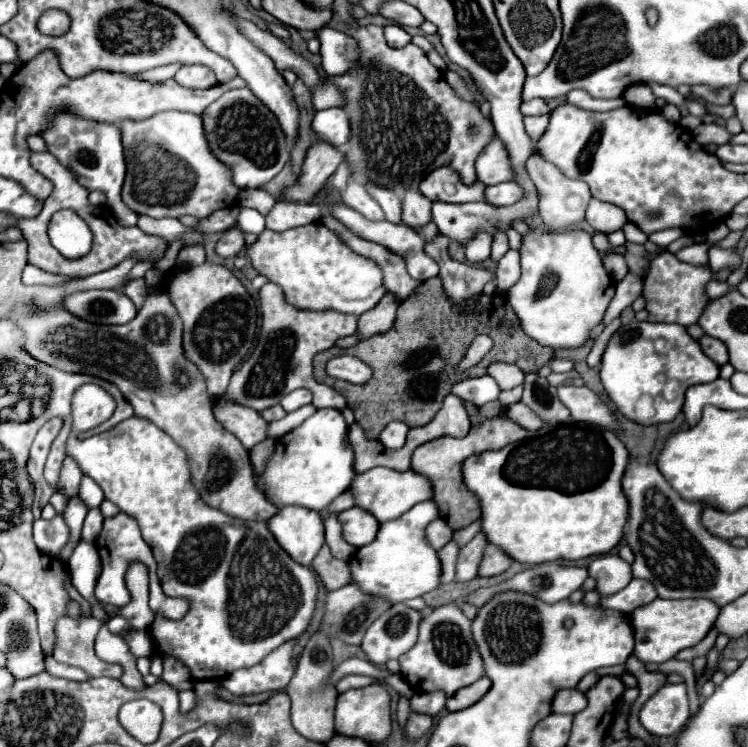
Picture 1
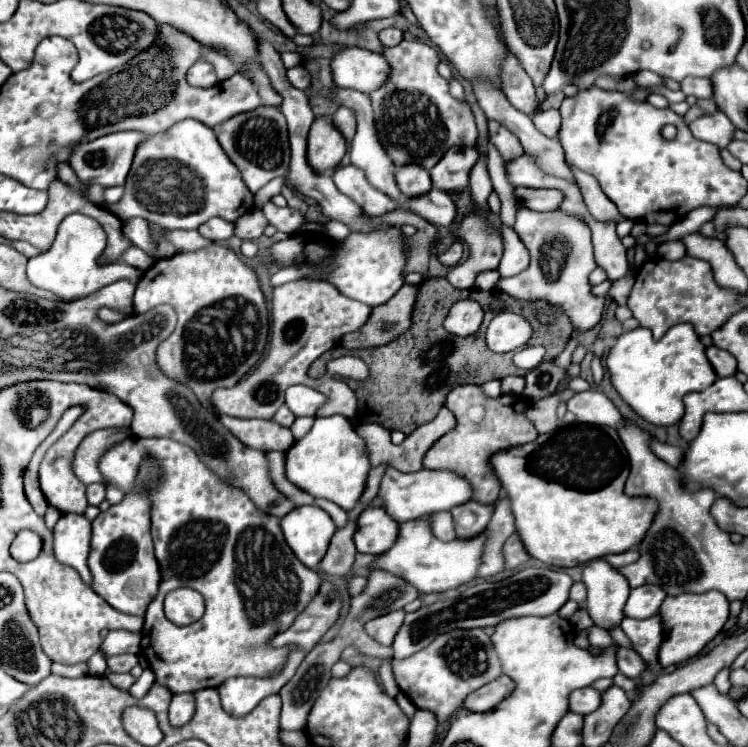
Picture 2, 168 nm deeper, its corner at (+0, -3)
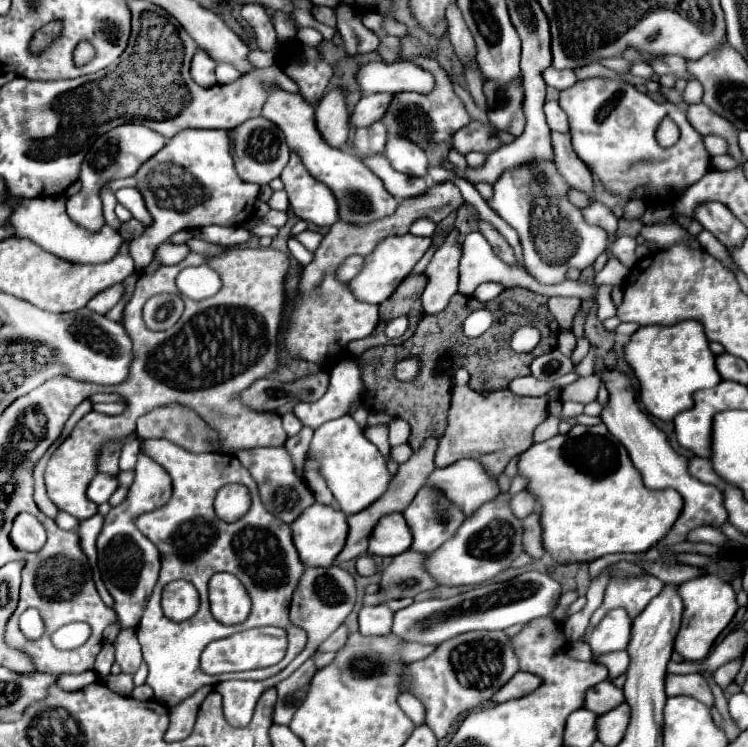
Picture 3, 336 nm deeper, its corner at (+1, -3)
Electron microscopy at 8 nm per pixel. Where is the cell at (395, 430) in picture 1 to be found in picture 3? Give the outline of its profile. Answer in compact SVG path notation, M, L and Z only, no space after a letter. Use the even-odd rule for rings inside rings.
M391 420L389 424L389 444L399 446L409 438L409 424L405 420Z

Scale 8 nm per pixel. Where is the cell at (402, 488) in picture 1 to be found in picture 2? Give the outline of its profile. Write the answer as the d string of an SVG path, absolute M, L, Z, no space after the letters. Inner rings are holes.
M388 467L384 478L382 478L378 494L386 502L384 510L388 512L388 516L392 516L396 522L408 522L408 520L414 520L424 514L452 510L454 506L466 504L472 500L474 490L472 490L472 484L468 484L468 478L464 478L452 470L426 470L426 468L422 468L420 472L402 474L396 468Z

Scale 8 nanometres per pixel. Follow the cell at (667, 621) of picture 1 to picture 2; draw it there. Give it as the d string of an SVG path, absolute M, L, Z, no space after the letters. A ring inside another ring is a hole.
M704 592L704 594L680 594L680 596L668 596L662 602L660 614L664 618L664 628L666 628L666 638L660 646L660 666L666 668L670 664L682 664L688 658L698 656L722 630L730 616L728 600L722 592Z

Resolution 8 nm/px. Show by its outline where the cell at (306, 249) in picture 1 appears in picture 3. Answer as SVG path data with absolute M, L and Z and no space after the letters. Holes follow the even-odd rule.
M403 234L403 236L387 236L383 238L375 250L371 254L365 256L365 264L361 268L361 272L347 282L349 290L353 292L353 296L361 302L367 304L381 304L383 300L387 300L395 288L401 284L401 280L405 276L409 276L411 268L421 260L421 256L429 250L431 246L431 238L417 238L413 234Z

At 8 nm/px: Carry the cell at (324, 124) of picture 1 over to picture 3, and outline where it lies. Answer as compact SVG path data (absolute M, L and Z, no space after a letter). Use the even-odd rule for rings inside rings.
M367 94L367 96L363 96L351 112L351 126L363 128L363 126L379 120L383 116L383 112L387 110L387 104L391 102L391 96L393 94Z

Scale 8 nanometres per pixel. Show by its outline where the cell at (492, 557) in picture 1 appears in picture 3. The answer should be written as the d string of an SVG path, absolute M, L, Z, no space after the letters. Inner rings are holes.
M533 512L523 520L523 550L533 558L539 560L545 550L541 544L541 524L539 524L539 514Z

